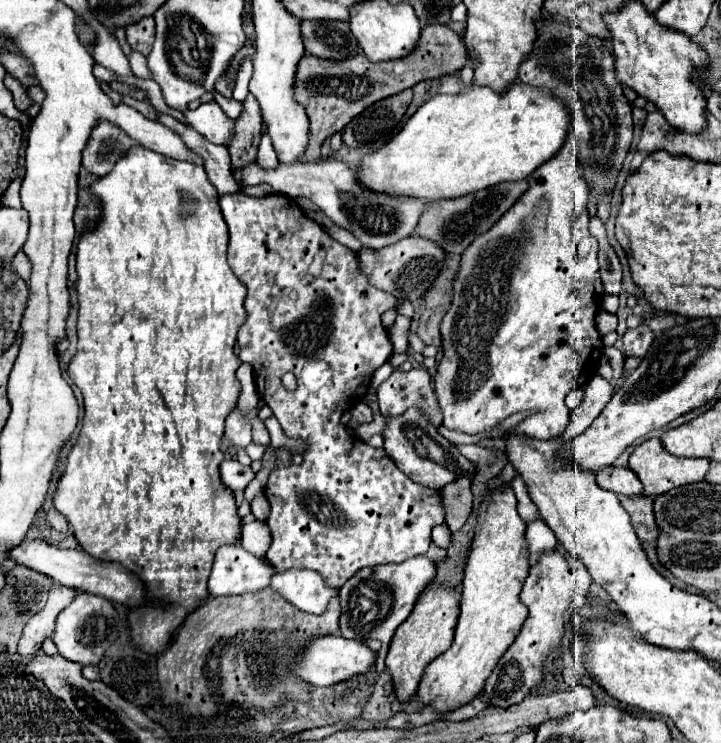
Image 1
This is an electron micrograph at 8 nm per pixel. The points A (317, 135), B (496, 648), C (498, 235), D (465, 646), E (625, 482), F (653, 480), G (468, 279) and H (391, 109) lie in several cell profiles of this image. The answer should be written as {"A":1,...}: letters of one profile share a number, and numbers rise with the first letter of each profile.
{"A":1,"B":2,"C":3,"D":2,"E":4,"F":5,"G":3,"H":6}

